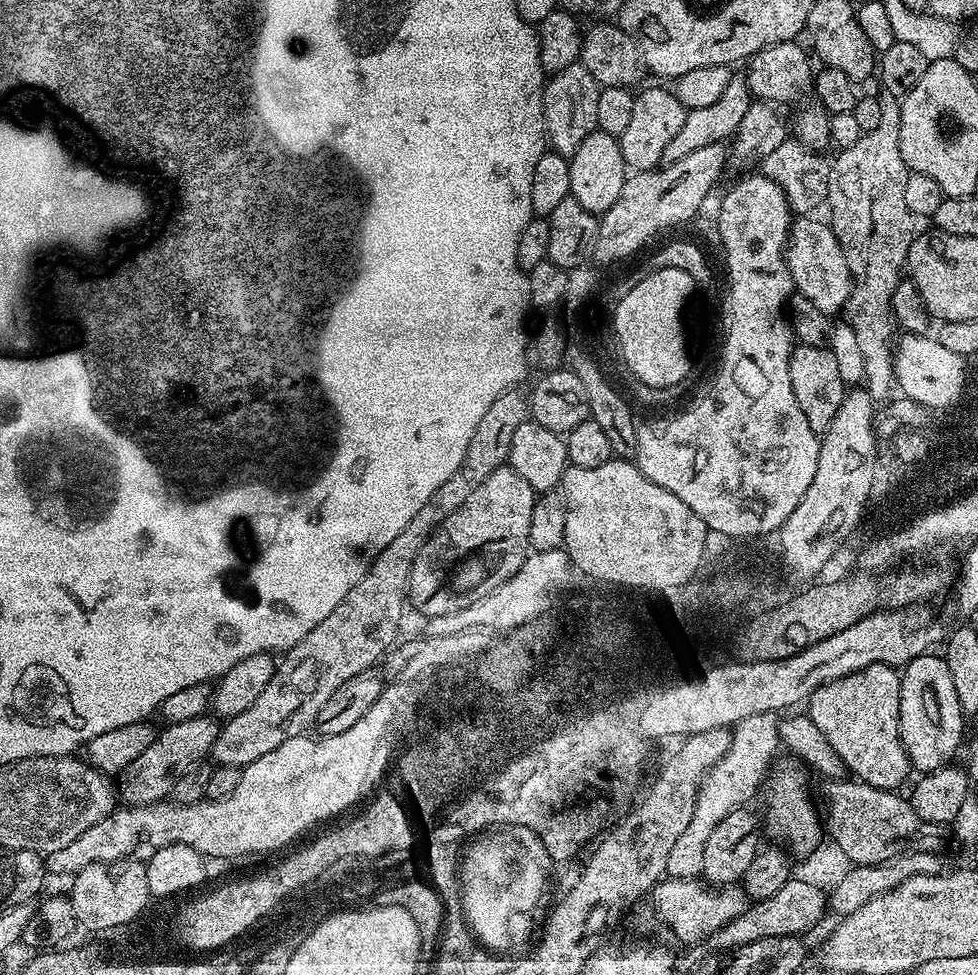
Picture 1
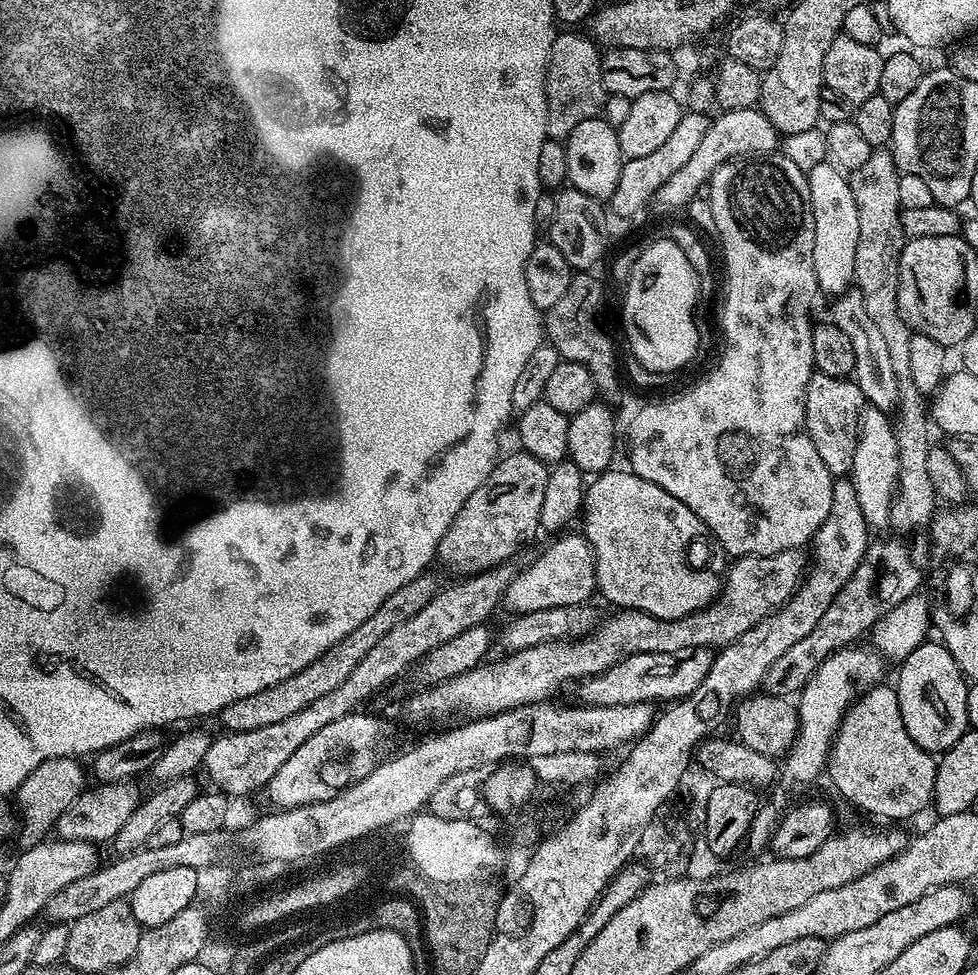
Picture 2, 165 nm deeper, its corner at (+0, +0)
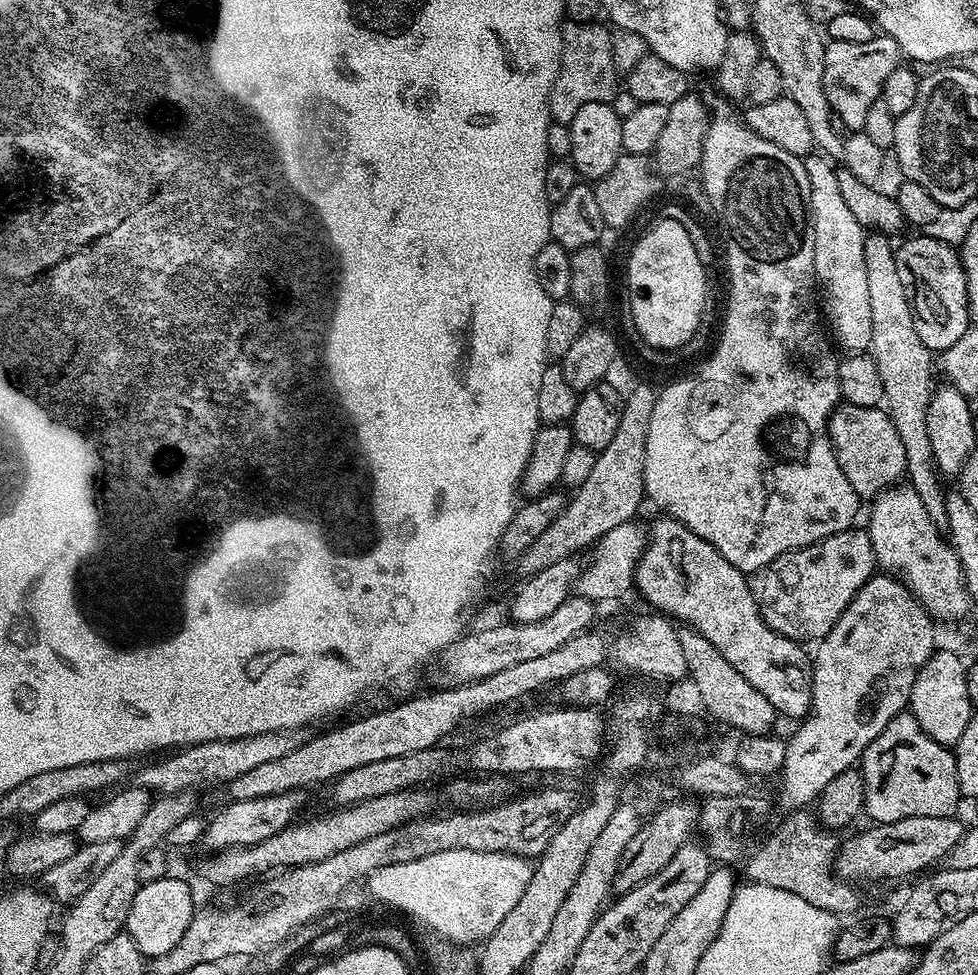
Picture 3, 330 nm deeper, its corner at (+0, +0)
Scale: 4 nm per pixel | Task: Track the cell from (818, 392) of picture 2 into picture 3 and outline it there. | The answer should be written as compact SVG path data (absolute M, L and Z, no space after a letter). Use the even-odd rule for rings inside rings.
M837 404L828 417L828 438L838 458L838 466L842 466L842 474L846 474L846 482L854 486L861 501L871 501L905 479L906 449L902 447L902 438L898 438L898 430L894 430L894 422L883 407Z

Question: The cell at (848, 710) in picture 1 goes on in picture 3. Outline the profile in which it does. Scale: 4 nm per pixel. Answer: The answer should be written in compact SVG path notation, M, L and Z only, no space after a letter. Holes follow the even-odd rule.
M911 711L899 712L866 746L858 767L864 779L864 812L869 821L889 824L915 816L950 816L957 811L956 803L961 803L953 749L927 736Z

